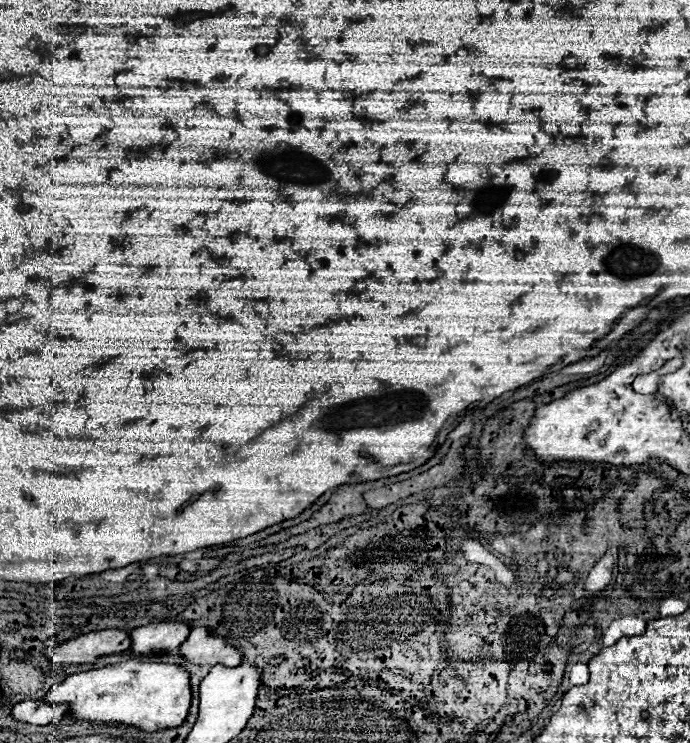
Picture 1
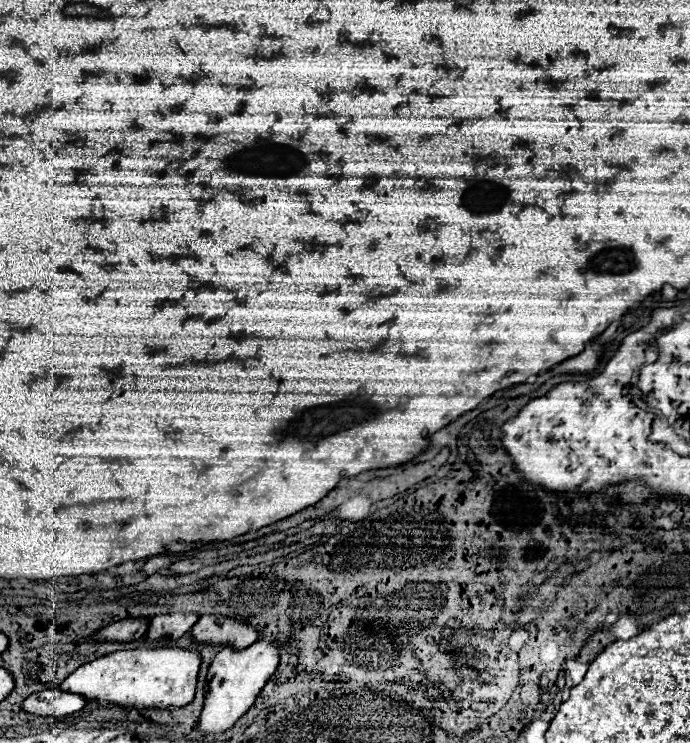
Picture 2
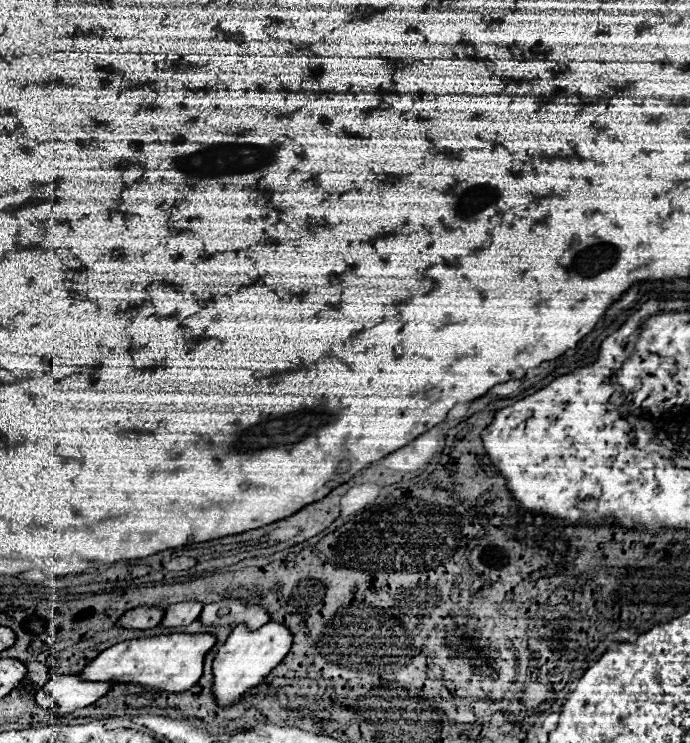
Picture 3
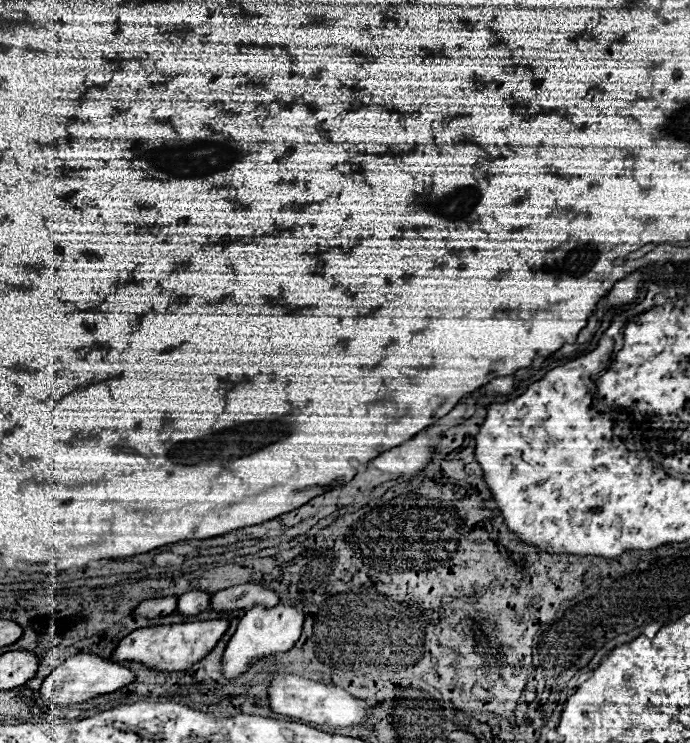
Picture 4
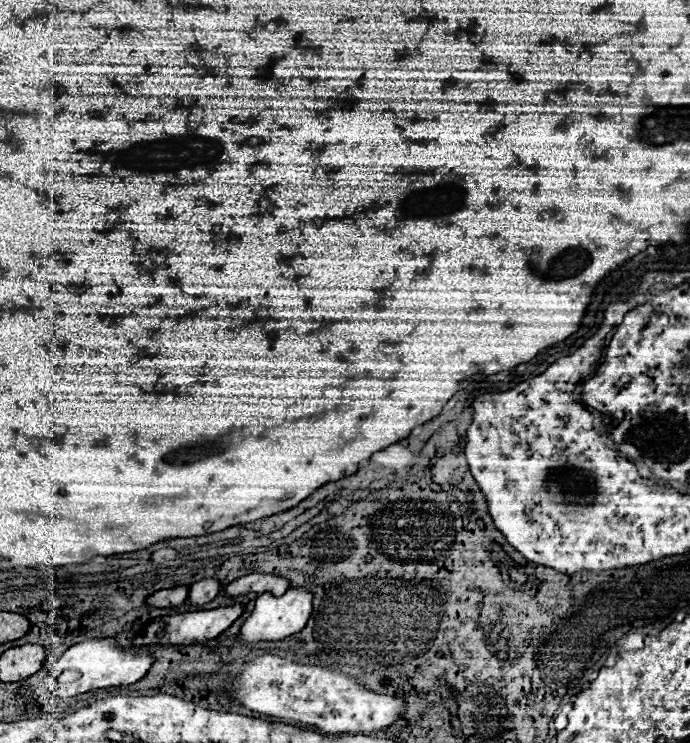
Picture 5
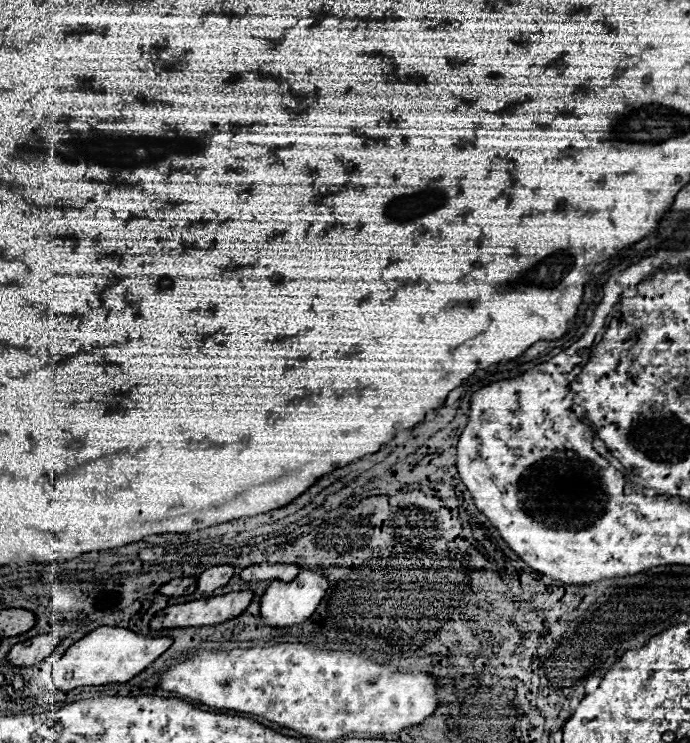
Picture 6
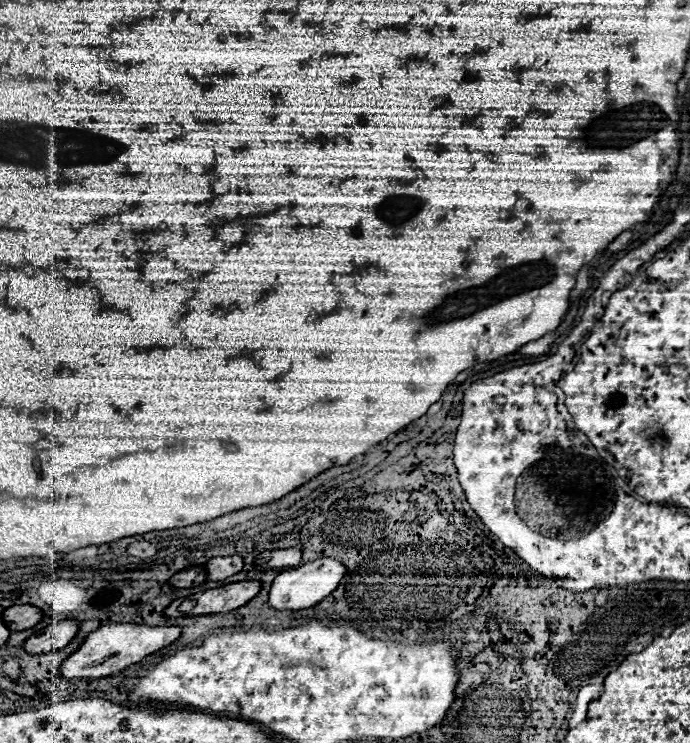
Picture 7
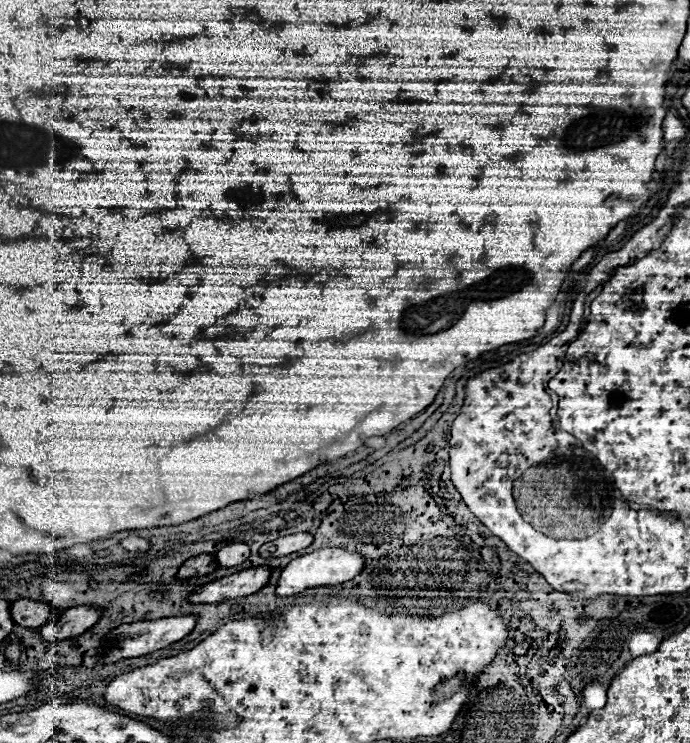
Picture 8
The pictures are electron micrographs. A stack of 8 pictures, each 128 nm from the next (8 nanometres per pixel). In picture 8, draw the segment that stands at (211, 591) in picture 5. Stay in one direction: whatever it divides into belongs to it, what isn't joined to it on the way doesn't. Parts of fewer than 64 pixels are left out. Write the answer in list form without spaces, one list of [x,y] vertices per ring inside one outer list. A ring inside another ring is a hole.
[[[232,542],[216,552],[216,560],[220,568],[232,568],[242,564],[250,556],[250,546],[242,542]]]

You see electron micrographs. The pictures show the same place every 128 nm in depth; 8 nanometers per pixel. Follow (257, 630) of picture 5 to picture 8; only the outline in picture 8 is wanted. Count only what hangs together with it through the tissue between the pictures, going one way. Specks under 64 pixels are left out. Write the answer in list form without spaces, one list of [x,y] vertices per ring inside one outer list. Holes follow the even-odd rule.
[[[320,548],[314,550],[310,554],[302,554],[296,560],[290,560],[290,564],[282,570],[280,574],[280,582],[278,582],[278,596],[290,596],[290,594],[298,594],[306,588],[314,588],[314,586],[332,586],[332,584],[340,584],[346,580],[352,580],[354,576],[358,576],[364,568],[364,556],[360,552],[348,552],[344,548]]]

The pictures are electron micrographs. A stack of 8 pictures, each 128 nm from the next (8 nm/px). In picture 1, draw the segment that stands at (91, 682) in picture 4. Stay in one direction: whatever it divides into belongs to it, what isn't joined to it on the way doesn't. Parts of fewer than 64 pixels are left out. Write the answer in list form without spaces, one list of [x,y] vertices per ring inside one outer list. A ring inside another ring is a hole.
[[[24,700],[18,702],[12,708],[12,718],[20,720],[20,722],[28,722],[28,724],[38,724],[38,726],[46,726],[50,722],[56,722],[60,718],[64,718],[68,712],[66,704],[50,704],[40,700]]]

